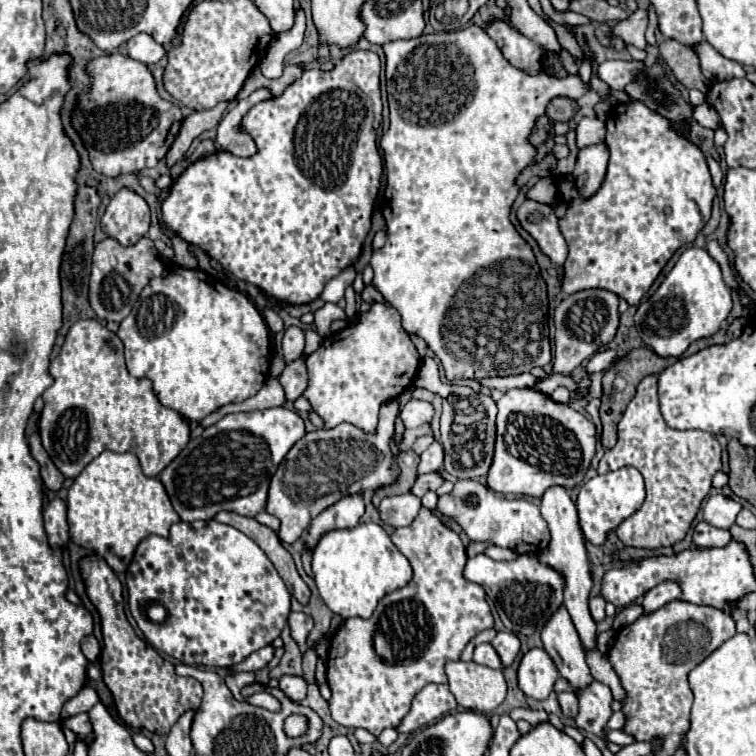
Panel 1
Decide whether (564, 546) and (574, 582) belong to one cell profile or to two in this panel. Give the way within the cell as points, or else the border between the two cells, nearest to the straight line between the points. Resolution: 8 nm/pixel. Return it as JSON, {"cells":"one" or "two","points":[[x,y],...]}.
{"cells":"one","points":[[573,562]]}

